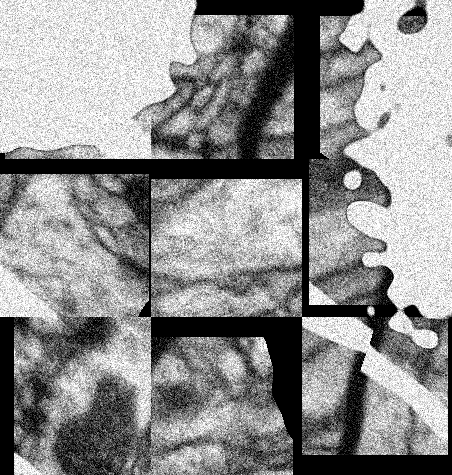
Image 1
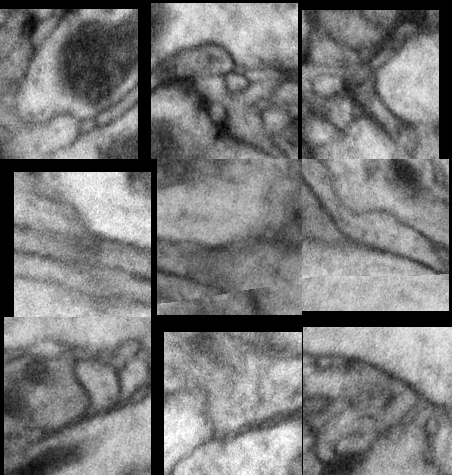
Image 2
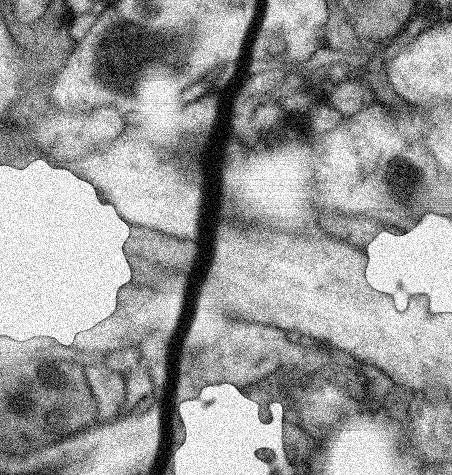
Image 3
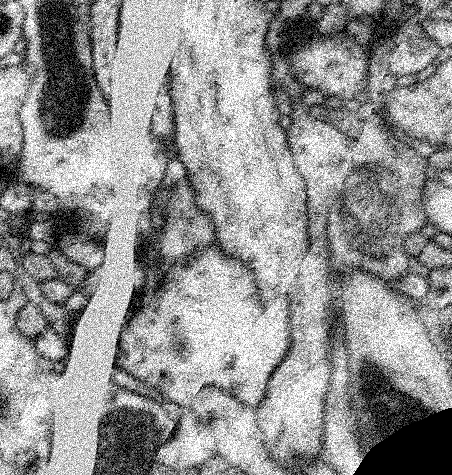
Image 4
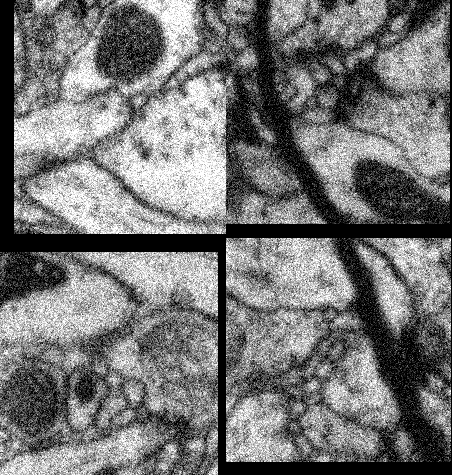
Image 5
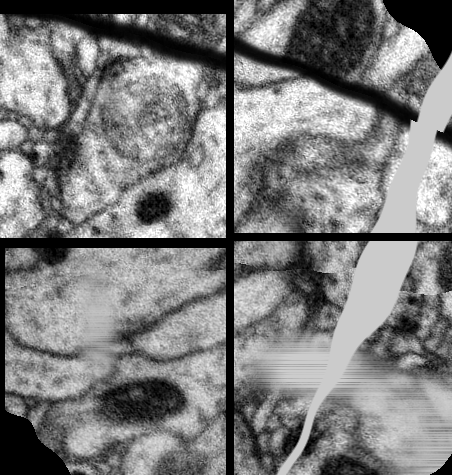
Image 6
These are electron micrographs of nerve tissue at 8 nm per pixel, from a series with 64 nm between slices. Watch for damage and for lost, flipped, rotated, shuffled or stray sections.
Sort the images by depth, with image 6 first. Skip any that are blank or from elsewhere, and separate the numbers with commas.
6, 5, 4, 3, 2, 1

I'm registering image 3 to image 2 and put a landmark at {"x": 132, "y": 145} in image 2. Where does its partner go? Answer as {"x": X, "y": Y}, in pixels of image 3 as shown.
{"x": 190, "y": 138}

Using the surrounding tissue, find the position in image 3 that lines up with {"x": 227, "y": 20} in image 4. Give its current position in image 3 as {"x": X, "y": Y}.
{"x": 411, "y": 339}

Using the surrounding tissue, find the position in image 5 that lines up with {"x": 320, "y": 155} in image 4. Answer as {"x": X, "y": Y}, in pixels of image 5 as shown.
{"x": 286, "y": 337}

